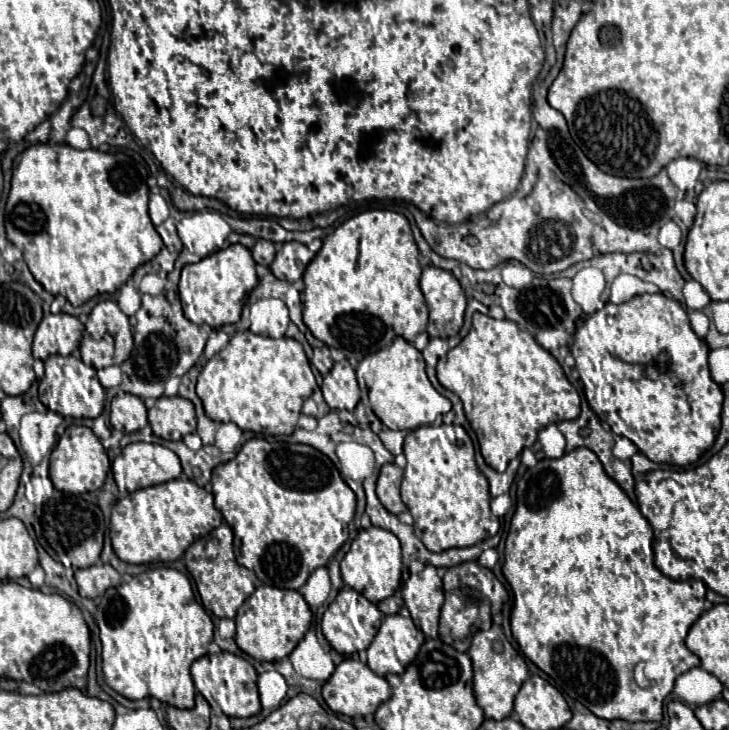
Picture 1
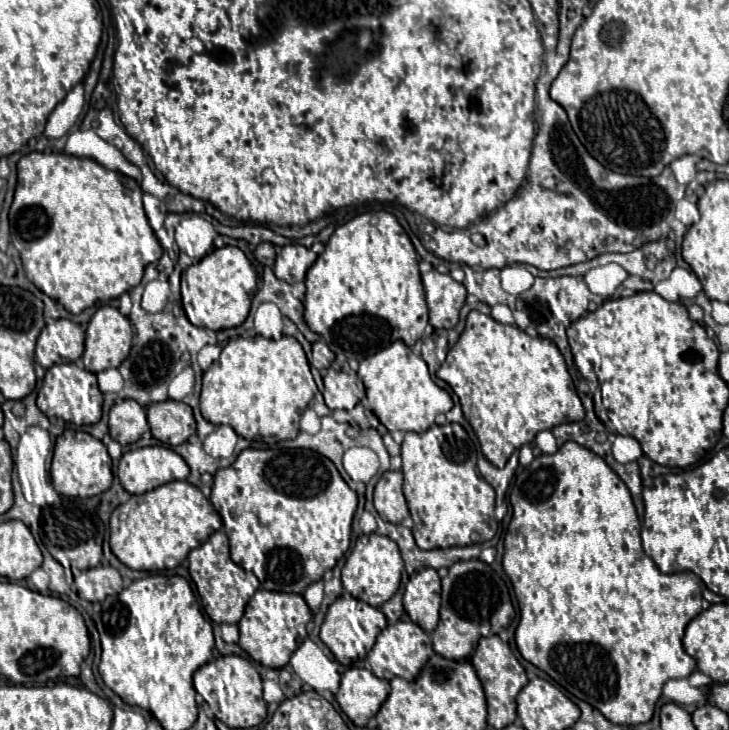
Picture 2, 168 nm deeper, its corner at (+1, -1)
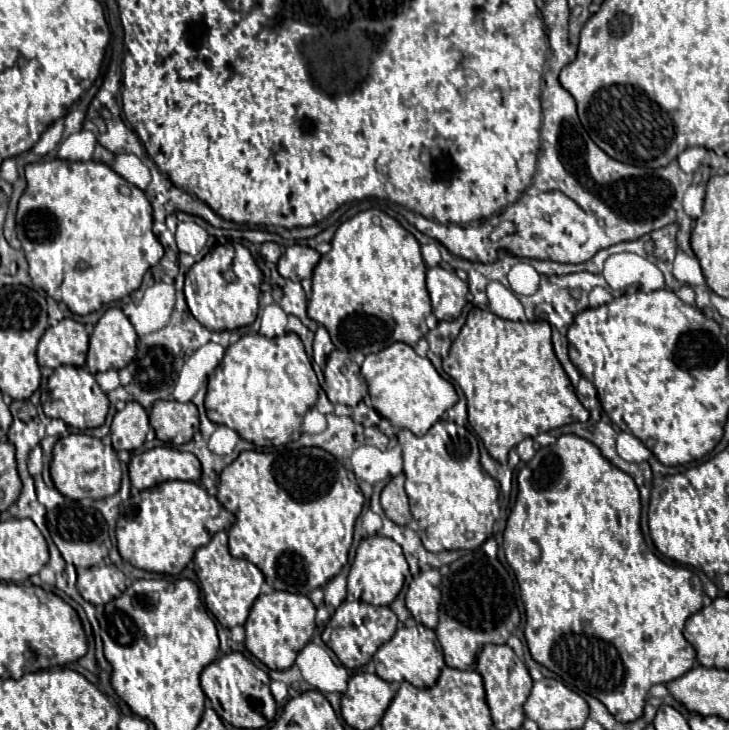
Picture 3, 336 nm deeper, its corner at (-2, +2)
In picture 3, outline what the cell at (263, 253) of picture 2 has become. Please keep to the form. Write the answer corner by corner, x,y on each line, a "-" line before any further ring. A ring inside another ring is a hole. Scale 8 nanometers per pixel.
265,242
261,246
261,254
265,260
269,260
271,264
277,264
277,260
281,258
281,248
275,242

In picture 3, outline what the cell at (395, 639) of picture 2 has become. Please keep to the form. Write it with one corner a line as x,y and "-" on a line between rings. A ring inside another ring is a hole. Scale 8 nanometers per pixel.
399,626
397,632
389,642
385,642
373,656
377,676
381,676
387,682
411,682
417,688
429,688
439,678
441,668
445,666
441,646
437,642
435,630
429,630
425,626

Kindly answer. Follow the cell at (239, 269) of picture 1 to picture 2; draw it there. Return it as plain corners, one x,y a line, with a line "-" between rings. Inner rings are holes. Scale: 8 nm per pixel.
222,247
182,273
182,307
192,325
222,331
246,321
252,297
256,295
256,269
238,247

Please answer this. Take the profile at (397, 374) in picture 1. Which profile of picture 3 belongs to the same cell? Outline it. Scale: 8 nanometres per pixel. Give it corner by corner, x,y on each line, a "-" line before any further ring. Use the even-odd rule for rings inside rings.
395,342
377,354
369,354
361,364
371,407
397,428
407,428
413,434
425,434
445,410
457,402
457,392
449,380
439,376
429,358
421,358
409,344

